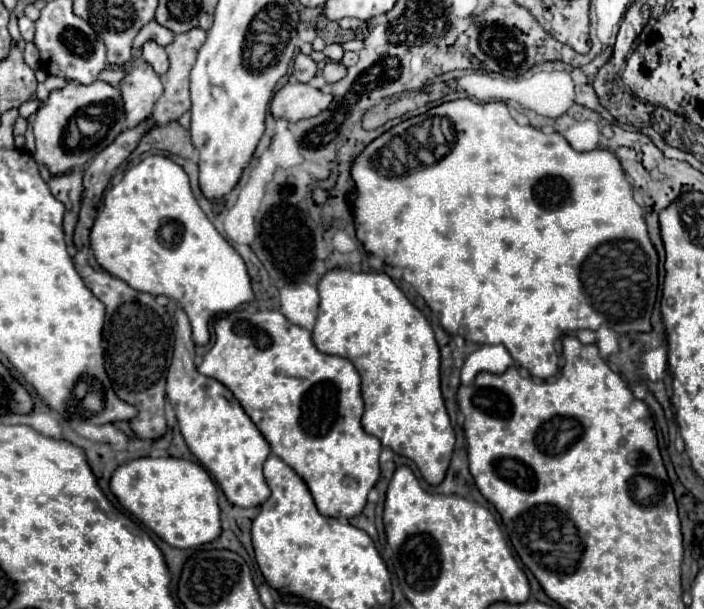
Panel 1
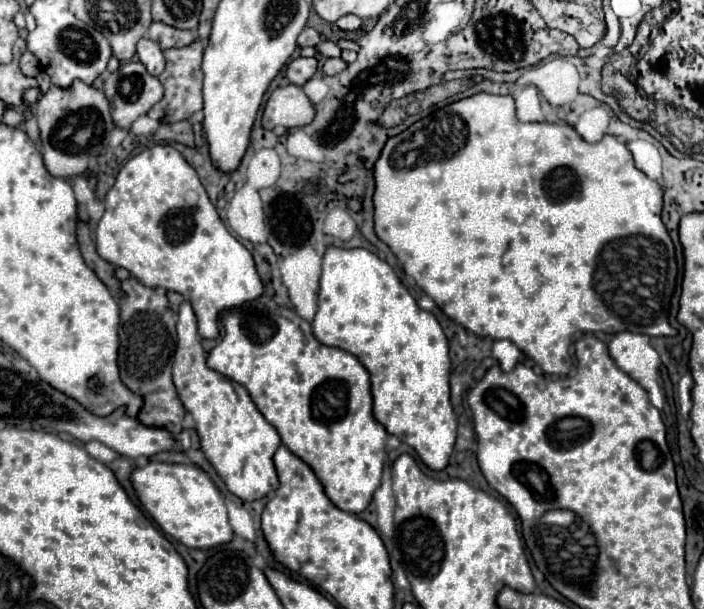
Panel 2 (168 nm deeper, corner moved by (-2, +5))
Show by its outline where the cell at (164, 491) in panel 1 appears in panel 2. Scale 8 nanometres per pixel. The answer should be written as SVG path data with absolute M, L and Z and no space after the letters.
M151 460L143 468L131 472L131 484L135 496L159 524L159 528L173 536L187 548L213 548L233 538L233 530L227 522L227 506L213 480L191 464L169 464Z

